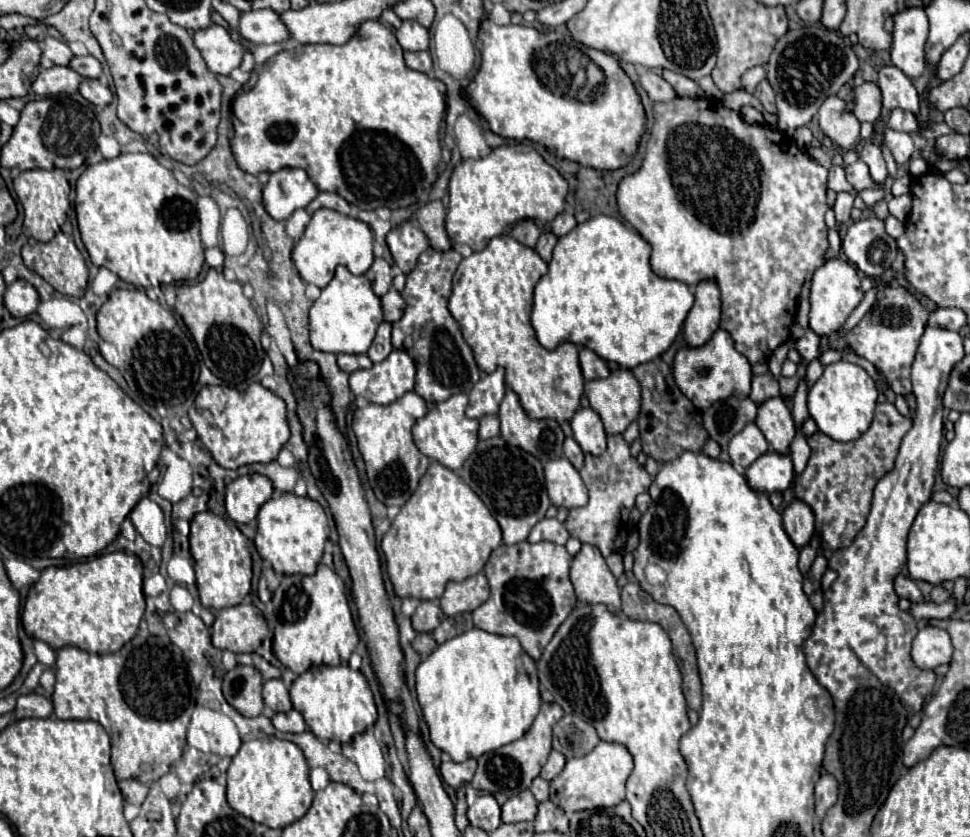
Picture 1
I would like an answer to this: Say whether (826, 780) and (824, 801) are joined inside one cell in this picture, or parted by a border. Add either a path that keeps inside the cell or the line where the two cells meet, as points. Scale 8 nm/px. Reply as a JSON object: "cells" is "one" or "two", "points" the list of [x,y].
{"cells":"one","points":[[826,791]]}

